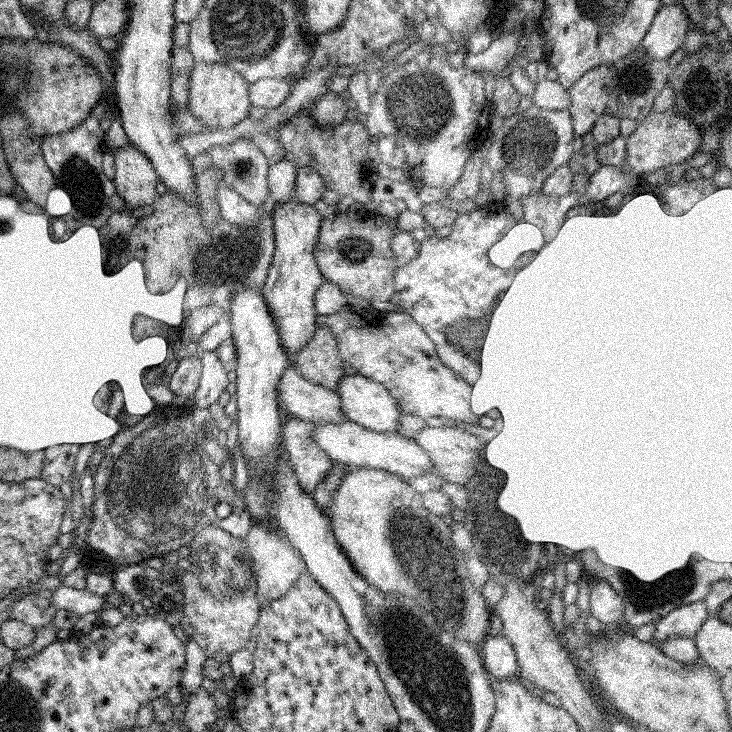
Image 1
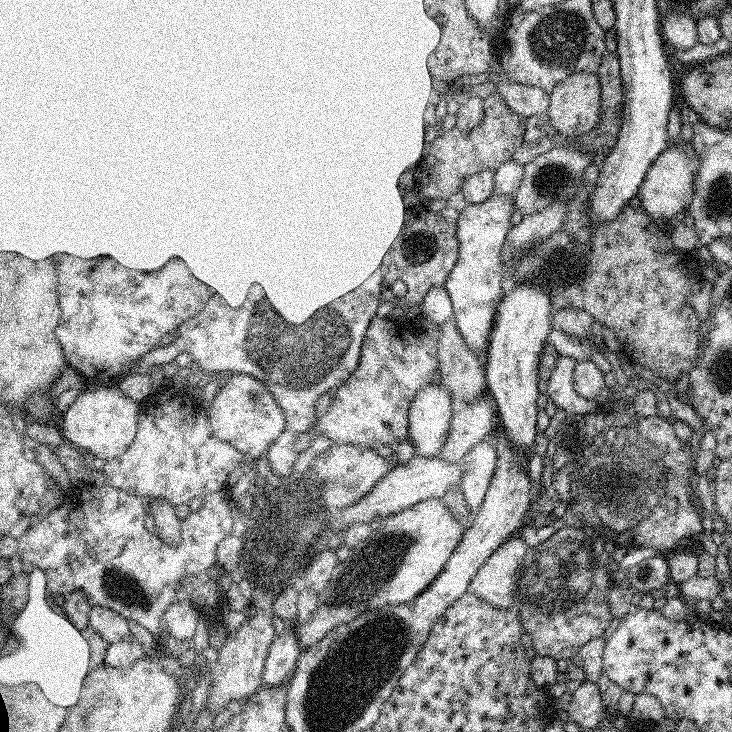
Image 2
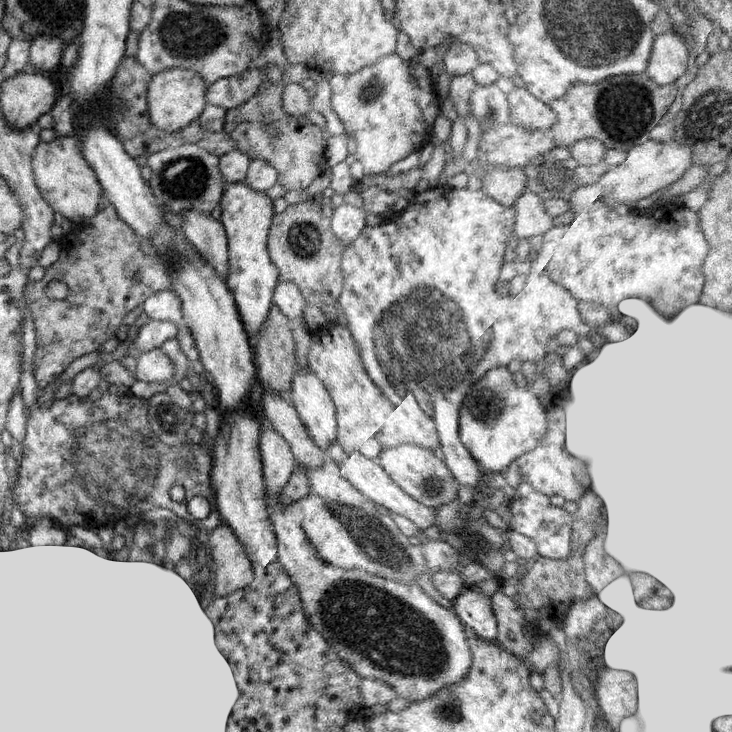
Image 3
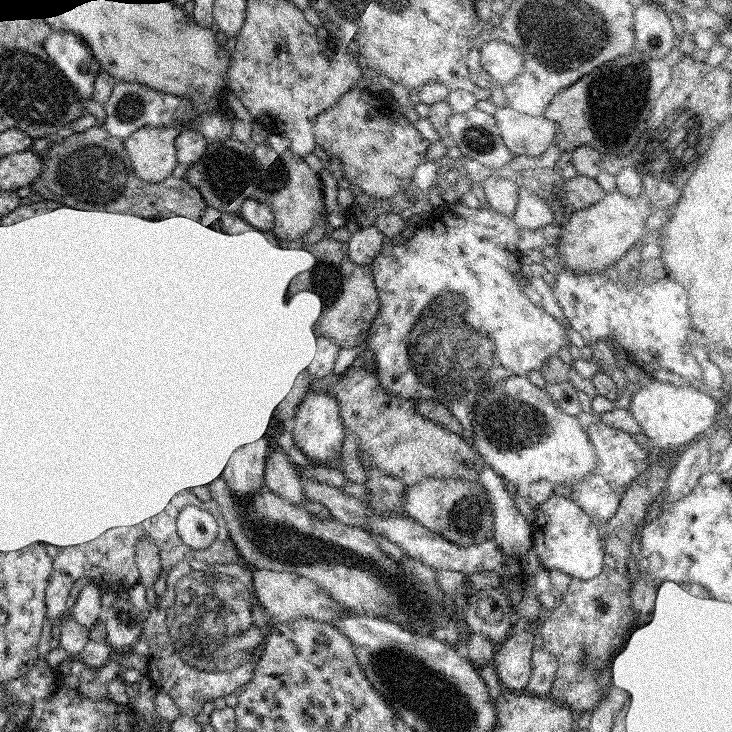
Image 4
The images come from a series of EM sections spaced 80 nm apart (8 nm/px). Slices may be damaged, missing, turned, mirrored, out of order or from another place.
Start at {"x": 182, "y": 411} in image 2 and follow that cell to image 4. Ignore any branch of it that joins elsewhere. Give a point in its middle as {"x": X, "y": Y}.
{"x": 620, "y": 459}

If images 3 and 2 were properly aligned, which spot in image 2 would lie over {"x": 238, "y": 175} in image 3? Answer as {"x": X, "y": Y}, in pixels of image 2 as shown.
{"x": 502, "y": 184}

